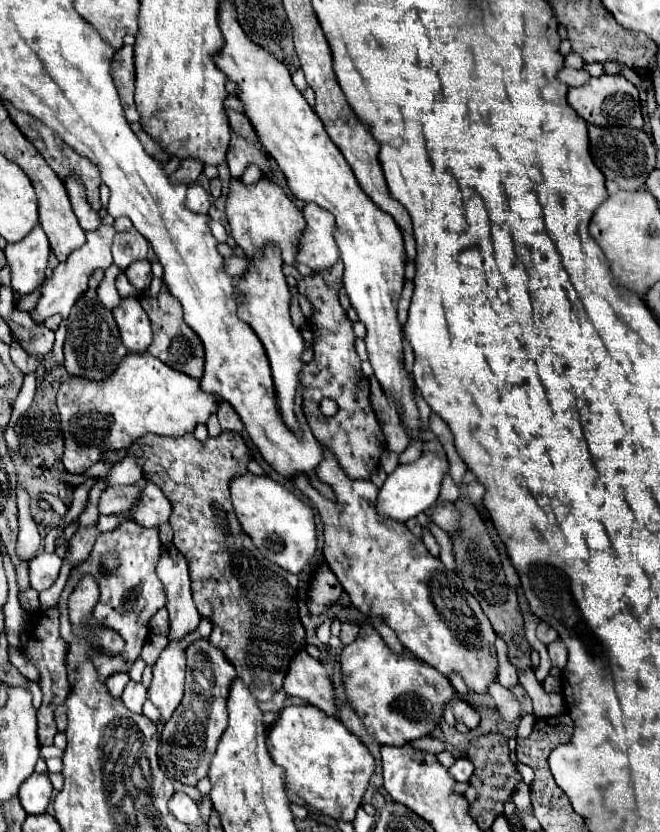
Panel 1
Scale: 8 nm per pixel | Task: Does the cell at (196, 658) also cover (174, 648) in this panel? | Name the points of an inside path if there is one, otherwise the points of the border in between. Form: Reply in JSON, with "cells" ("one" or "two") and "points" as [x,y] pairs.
{"cells":"two","points":[[162,723],[169,720],[169,717],[177,710],[179,703],[181,703],[184,697],[187,649],[197,641],[208,638]]}

